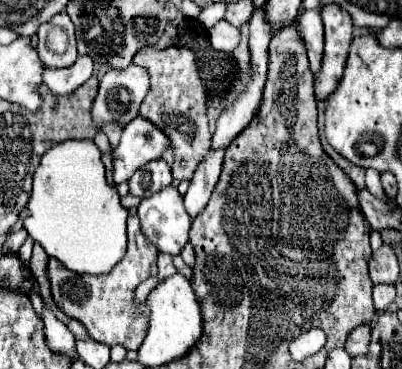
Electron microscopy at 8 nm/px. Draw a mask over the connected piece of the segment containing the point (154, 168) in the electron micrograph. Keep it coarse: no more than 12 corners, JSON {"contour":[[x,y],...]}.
{"contour":[[153,159],[127,183],[131,195],[145,197],[169,187],[171,167]]}

